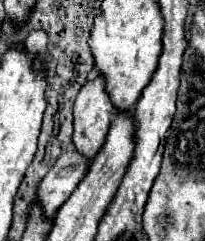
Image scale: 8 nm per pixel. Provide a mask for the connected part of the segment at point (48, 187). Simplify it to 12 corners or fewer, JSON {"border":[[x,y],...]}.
{"border":[[67,150],[41,180],[37,200],[45,214],[73,194],[91,160]]}

